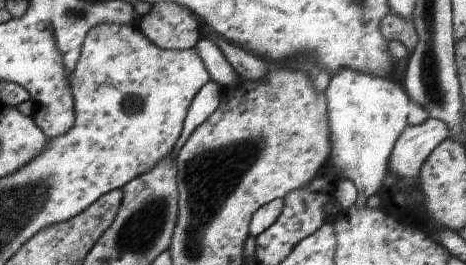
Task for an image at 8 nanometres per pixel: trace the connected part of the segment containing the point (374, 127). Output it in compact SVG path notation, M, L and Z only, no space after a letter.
M348 68L339 69L331 77L324 93L332 144L329 162L343 179L353 181L358 190L355 206L361 209L384 184L395 141L408 125L409 97L390 79Z

